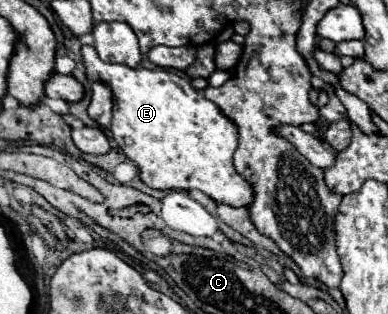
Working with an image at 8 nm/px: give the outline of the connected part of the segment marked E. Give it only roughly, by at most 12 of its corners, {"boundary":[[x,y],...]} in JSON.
{"boundary":[[102,62],[118,148],[154,190],[232,208],[238,126],[170,70]]}

